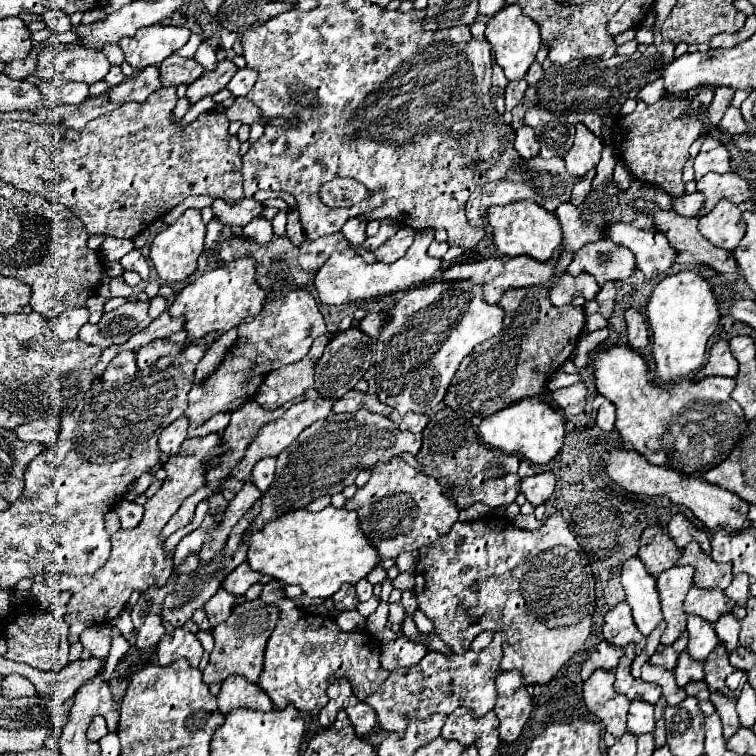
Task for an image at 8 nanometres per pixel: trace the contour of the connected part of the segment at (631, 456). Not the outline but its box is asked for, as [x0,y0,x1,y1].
[606,448,748,532]

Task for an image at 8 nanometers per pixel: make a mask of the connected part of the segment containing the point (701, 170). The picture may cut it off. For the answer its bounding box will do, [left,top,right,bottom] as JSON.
[694,136,730,180]

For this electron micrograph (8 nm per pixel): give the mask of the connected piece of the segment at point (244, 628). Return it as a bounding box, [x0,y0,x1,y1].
[202,600,278,684]

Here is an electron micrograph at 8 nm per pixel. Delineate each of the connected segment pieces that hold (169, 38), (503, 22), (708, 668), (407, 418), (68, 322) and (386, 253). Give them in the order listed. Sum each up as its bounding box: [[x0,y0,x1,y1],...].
[[118,26,190,70],[486,4,540,80],[704,644,738,696],[390,412,428,433],[52,308,88,340],[374,226,414,262]]

